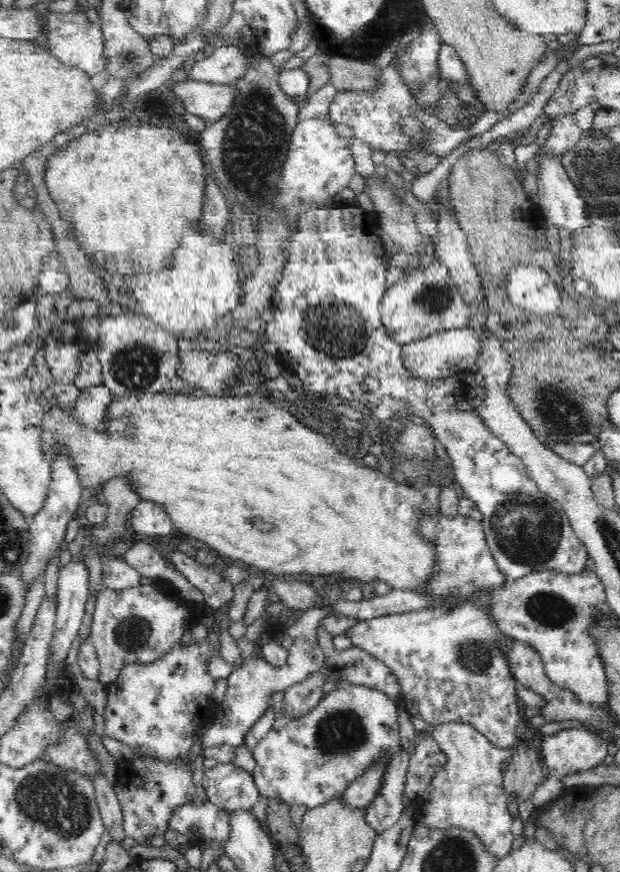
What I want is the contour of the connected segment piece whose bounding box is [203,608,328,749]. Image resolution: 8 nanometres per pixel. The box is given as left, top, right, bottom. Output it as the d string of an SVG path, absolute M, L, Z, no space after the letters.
M326 608L306 610L299 619L285 626L286 633L291 636L294 644L289 650L287 664L282 668L276 668L266 663L263 658L252 658L229 674L225 697L221 703L215 705L213 723L203 736L204 749L216 748L216 746L242 746L248 728L266 712L267 700L271 692L284 691L306 678L307 674L323 670L325 657L318 642L318 627L320 621L327 615Z

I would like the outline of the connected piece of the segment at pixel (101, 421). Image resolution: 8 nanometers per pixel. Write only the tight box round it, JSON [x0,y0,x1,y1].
[73,383,113,432]

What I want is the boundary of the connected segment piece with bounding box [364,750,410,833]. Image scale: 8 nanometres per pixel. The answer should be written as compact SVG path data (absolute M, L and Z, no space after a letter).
M404 750L389 760L374 800L364 808L365 821L377 833L392 828L403 814L402 800L405 796L409 760Z

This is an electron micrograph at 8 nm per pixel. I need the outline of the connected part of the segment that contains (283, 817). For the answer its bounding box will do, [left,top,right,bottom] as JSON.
[260,799,297,846]

